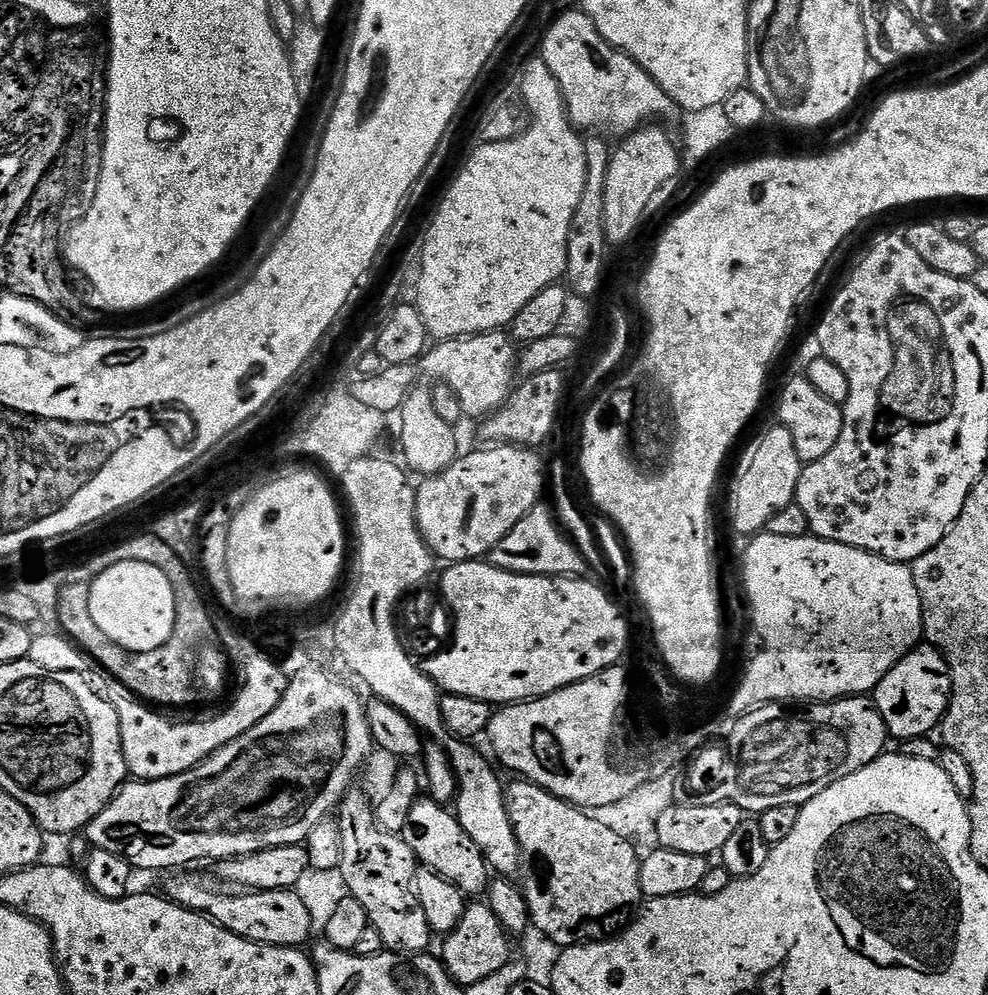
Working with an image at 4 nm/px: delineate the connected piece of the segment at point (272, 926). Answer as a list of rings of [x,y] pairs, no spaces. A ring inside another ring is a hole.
[[[196,870],[189,876],[180,876],[168,884],[167,899],[173,904],[181,904],[192,912],[203,912],[210,920],[215,920],[226,930],[243,940],[253,940],[255,944],[273,944],[279,948],[300,948],[312,932],[314,917],[306,908],[301,893],[296,890],[283,892],[270,890],[233,890],[215,875],[199,876]]]

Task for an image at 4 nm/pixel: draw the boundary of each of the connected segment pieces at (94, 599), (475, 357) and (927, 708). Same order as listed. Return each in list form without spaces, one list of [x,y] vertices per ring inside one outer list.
[[[124,559],[109,563],[107,567],[101,567],[98,578],[89,584],[90,617],[94,626],[98,626],[110,642],[116,644],[117,649],[132,652],[156,650],[167,642],[175,628],[175,592],[170,578],[157,566],[140,560]]]
[[[507,331],[483,332],[481,336],[462,336],[433,343],[422,357],[423,364],[432,382],[443,382],[458,394],[469,417],[484,418],[501,408],[512,393],[518,376],[518,348]]]
[[[917,646],[896,662],[882,682],[878,682],[874,703],[882,714],[889,737],[903,742],[935,733],[948,713],[951,697],[952,675],[943,654],[931,646]]]

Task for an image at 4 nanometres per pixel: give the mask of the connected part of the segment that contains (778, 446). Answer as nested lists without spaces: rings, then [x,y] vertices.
[[[782,426],[775,427],[766,429],[757,440],[752,440],[745,446],[744,453],[736,464],[736,473],[732,476],[732,485],[728,488],[728,516],[732,519],[733,530],[741,532],[744,538],[763,533],[767,529],[770,518],[774,518],[778,510],[790,506],[796,499],[796,487],[802,467],[798,450],[794,450],[794,438],[790,438],[790,430]]]

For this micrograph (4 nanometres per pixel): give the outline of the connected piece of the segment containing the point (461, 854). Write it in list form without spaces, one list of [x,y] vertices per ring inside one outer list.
[[[431,798],[417,799],[410,810],[410,818],[402,833],[406,846],[416,855],[417,861],[423,867],[437,872],[442,878],[454,886],[465,898],[480,898],[487,893],[490,883],[490,869],[484,859],[482,850],[474,843],[474,838],[462,830],[455,811],[445,805],[437,804]]]

